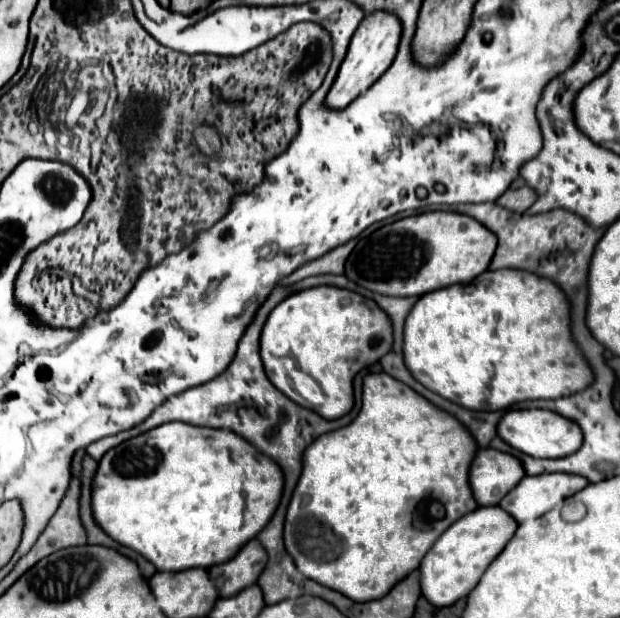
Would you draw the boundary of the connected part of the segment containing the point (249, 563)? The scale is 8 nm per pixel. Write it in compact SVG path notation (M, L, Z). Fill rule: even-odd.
M251 539L231 561L215 565L209 569L217 583L219 597L233 597L245 587L257 583L261 571L265 569L265 549L257 539Z

